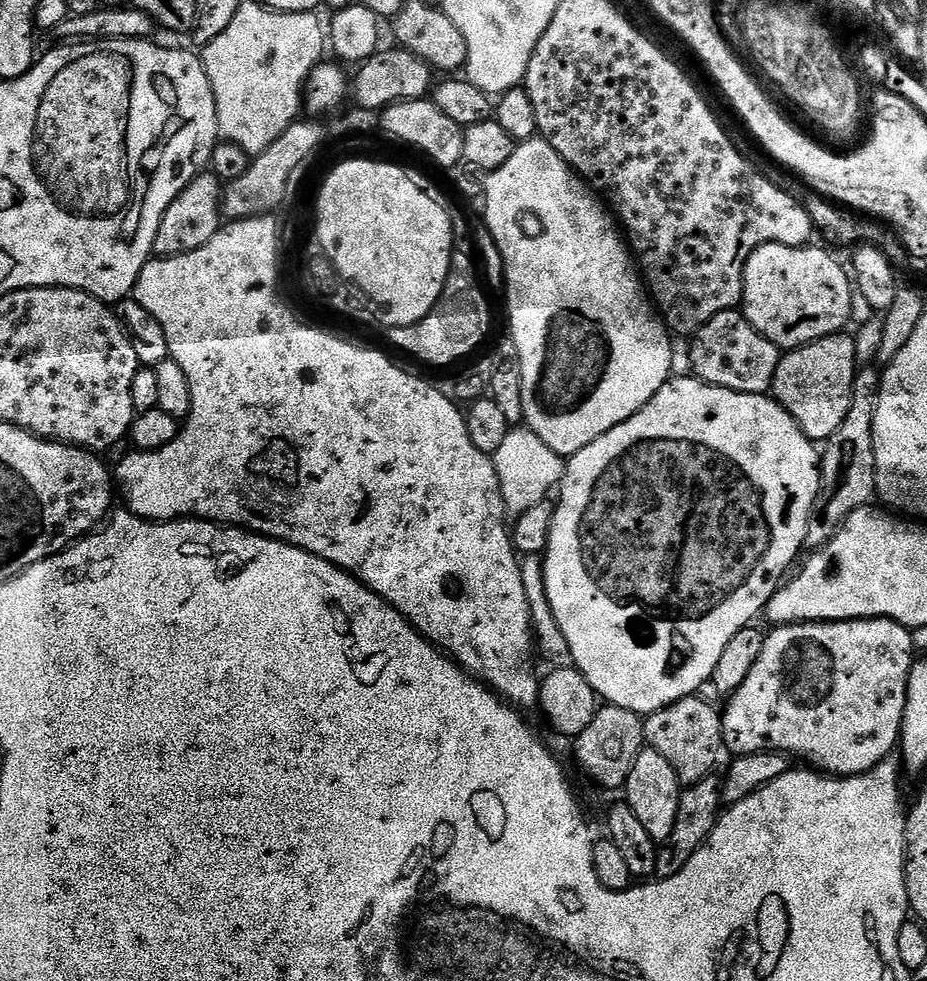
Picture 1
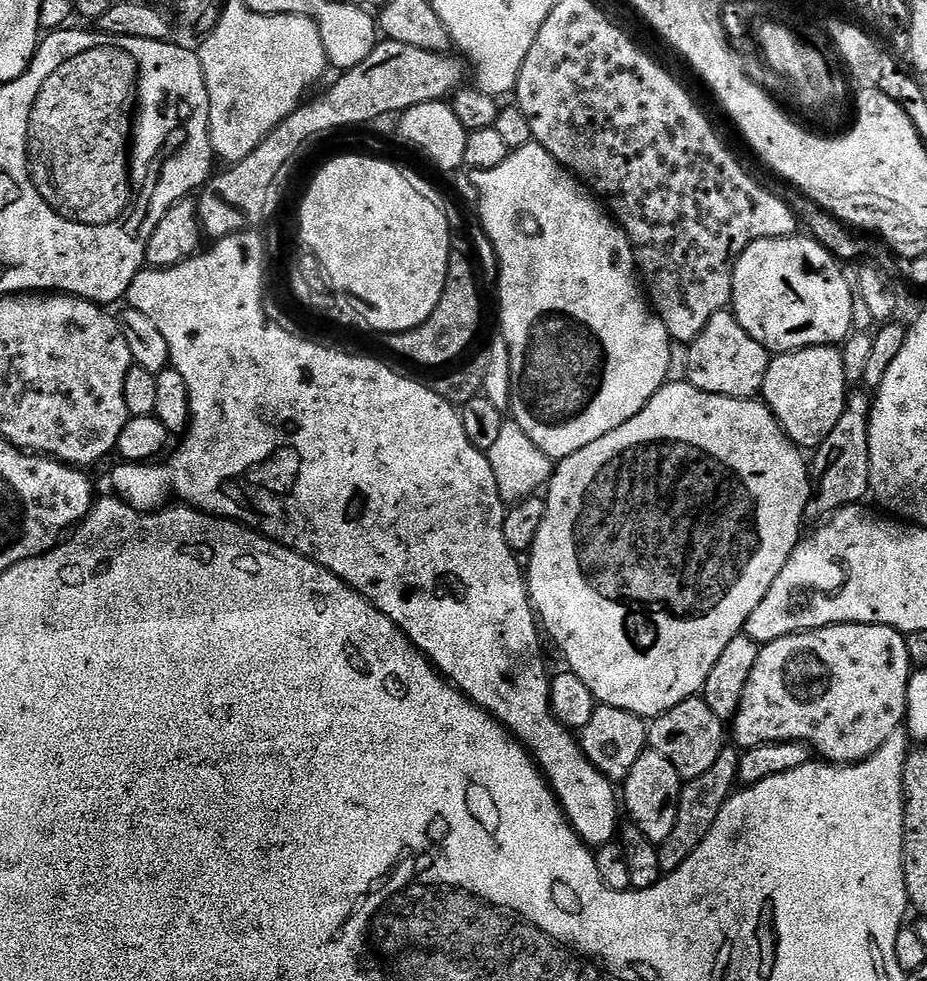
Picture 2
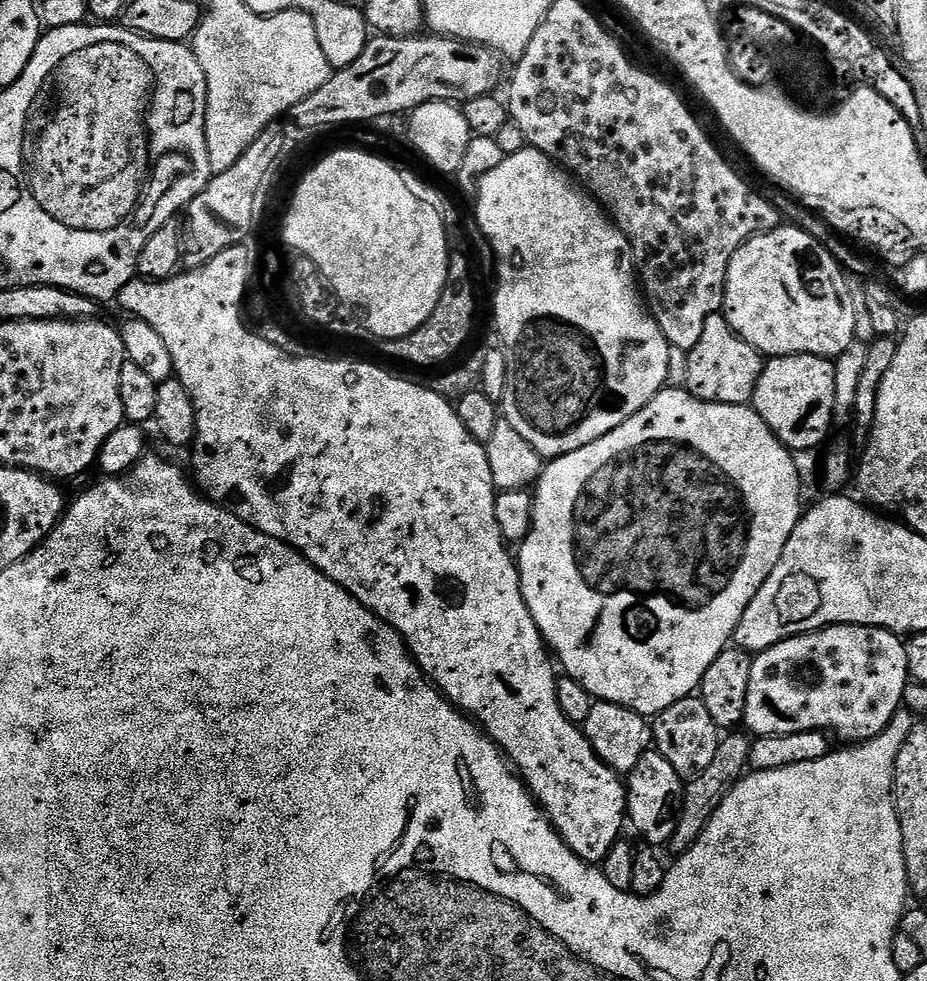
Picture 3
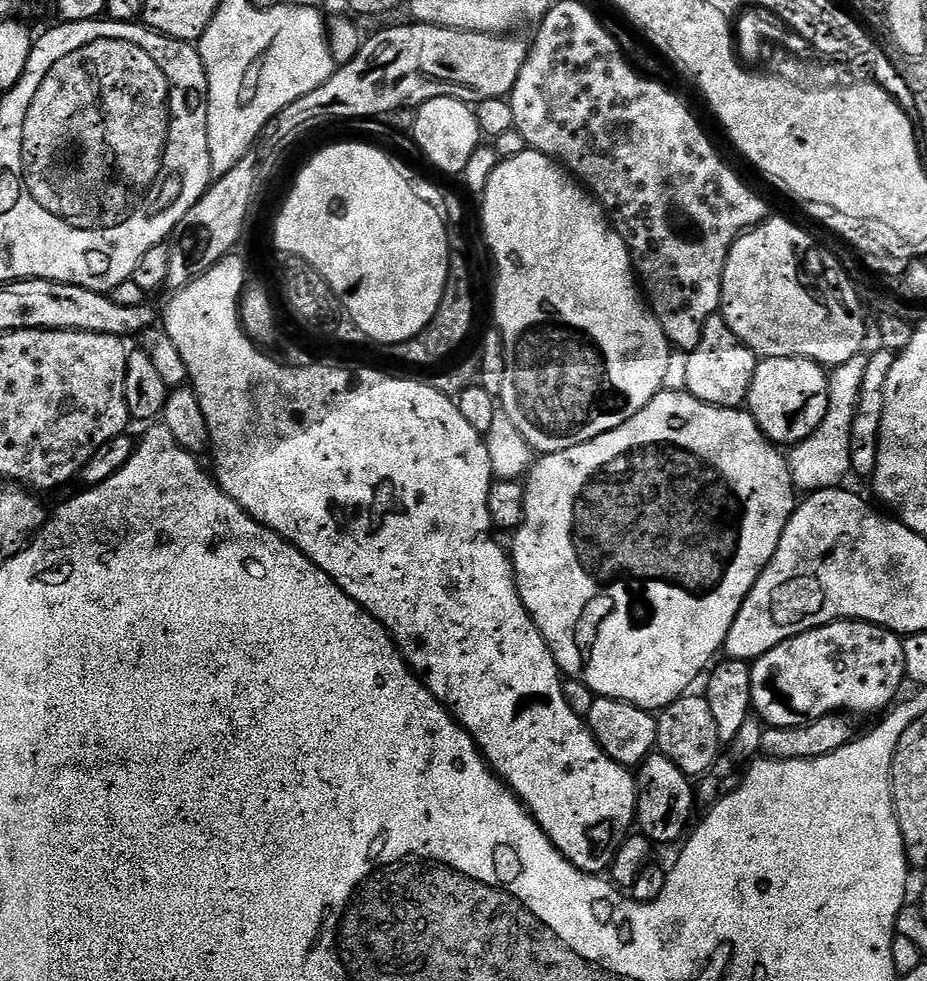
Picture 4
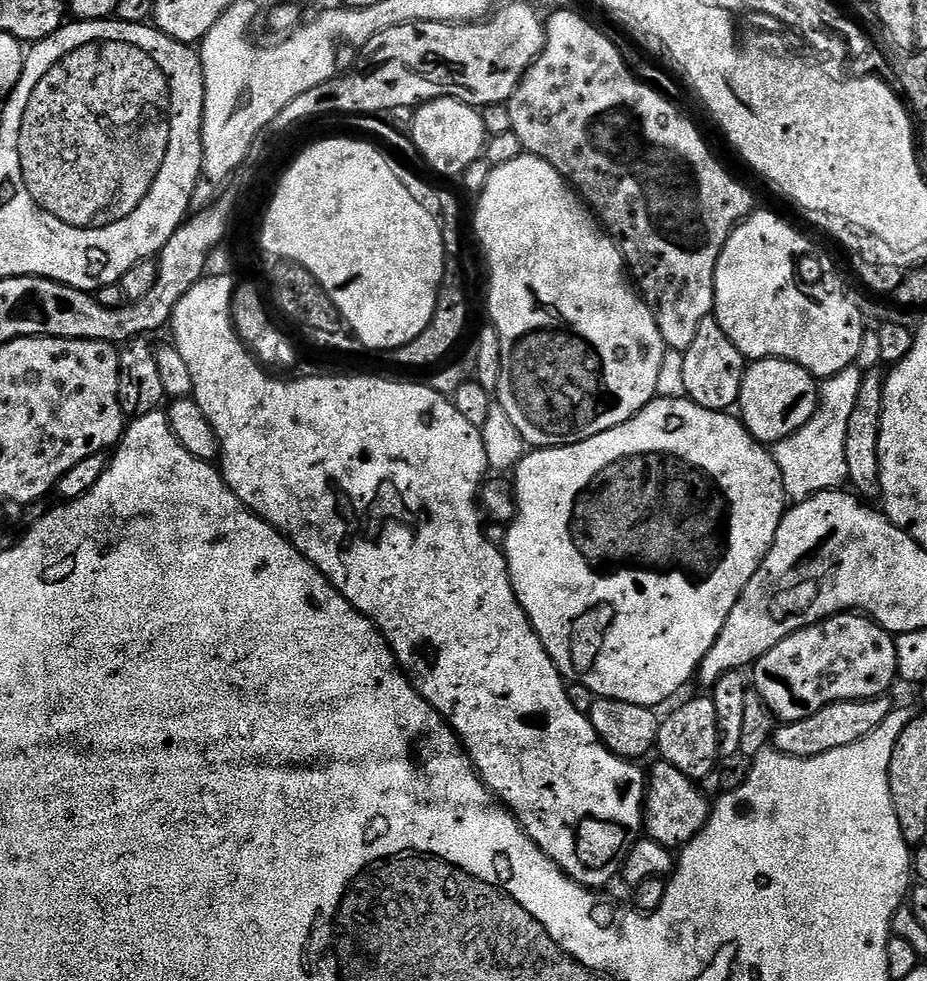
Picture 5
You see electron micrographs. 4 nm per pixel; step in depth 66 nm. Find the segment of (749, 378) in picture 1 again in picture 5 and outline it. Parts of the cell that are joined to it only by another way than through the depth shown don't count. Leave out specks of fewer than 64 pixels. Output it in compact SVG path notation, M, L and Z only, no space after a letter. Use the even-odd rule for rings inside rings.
M710 315L698 326L694 342L684 351L682 358L682 382L684 396L698 406L715 412L728 412L740 403L742 378L746 367L746 357L726 338L722 326L718 326L715 315Z

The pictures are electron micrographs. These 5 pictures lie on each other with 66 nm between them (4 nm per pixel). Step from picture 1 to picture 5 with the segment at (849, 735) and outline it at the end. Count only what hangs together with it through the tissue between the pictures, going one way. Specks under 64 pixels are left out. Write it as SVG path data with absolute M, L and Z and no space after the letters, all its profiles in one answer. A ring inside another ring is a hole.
M841 612L815 624L809 628L798 630L787 636L774 650L757 660L750 680L754 690L762 698L777 721L801 720L810 718L810 714L818 714L822 706L830 706L830 702L843 700L875 700L889 691L892 683L897 683L896 641L893 633L871 620L869 616L856 612Z

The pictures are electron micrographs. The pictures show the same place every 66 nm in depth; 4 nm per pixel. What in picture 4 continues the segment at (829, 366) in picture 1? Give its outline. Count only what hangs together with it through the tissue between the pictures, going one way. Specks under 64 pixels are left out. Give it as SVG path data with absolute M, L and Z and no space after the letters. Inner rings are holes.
M764 358L754 370L754 382L746 401L746 411L754 418L767 440L777 446L795 446L822 426L828 409L828 377L825 365L806 358Z

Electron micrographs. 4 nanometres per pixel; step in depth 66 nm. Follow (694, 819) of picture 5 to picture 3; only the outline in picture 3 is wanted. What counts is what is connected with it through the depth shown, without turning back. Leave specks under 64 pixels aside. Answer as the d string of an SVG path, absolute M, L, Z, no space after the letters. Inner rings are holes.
M649 750L638 758L638 766L634 766L632 772L627 773L626 787L628 790L627 819L640 831L640 836L645 845L664 846L674 834L678 826L679 812L682 810L685 781L662 758L662 754L655 750Z

